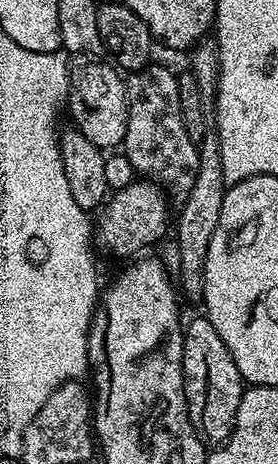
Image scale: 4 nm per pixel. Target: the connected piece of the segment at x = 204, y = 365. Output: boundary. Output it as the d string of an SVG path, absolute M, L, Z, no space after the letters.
M200 314L197 320L192 320L183 325L184 341L182 342L182 374L184 375L184 397L188 403L188 417L192 420L197 434L208 446L219 446L232 434L236 426L238 406L242 402L242 394L245 390L244 379L240 376L238 366L234 366L234 358L230 350L226 350L226 342L214 330L214 326L208 321L207 315Z

